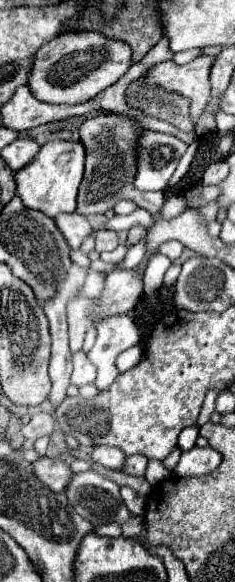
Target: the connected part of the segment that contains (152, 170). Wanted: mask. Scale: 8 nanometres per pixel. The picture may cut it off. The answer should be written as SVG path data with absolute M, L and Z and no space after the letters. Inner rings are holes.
M144 130L138 152L138 174L134 186L138 190L166 190L188 144L164 132Z

